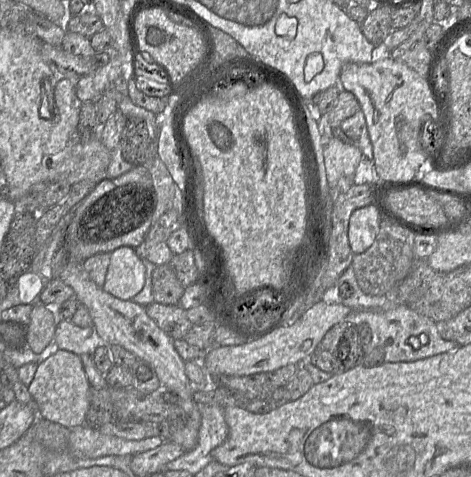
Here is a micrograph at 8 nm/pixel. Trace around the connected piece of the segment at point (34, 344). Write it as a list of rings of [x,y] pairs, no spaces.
[[[41,302],[32,306],[27,324],[26,344],[33,352],[42,352],[52,344],[55,335],[55,321],[50,308]]]

